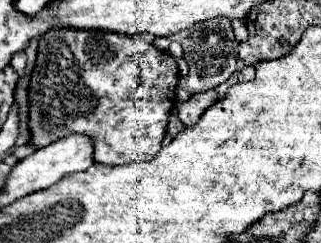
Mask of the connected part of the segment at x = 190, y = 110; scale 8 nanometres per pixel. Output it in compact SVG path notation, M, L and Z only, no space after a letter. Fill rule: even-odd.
M214 89L206 91L206 93L198 93L192 95L186 103L176 103L178 107L178 119L182 121L184 127L192 127L194 123L198 123L198 119L202 117L202 113L218 101L218 93Z

